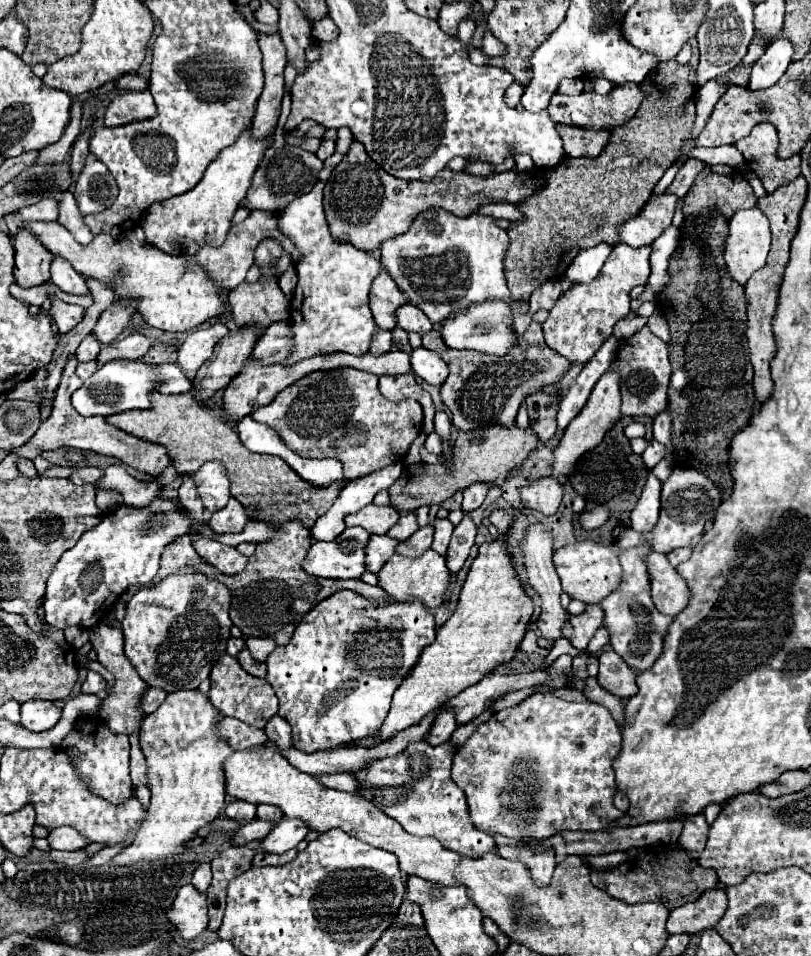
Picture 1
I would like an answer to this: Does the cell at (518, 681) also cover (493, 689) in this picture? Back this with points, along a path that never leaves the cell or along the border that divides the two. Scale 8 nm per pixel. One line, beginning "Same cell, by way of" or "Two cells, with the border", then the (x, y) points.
Same cell, by way of (503, 683)

